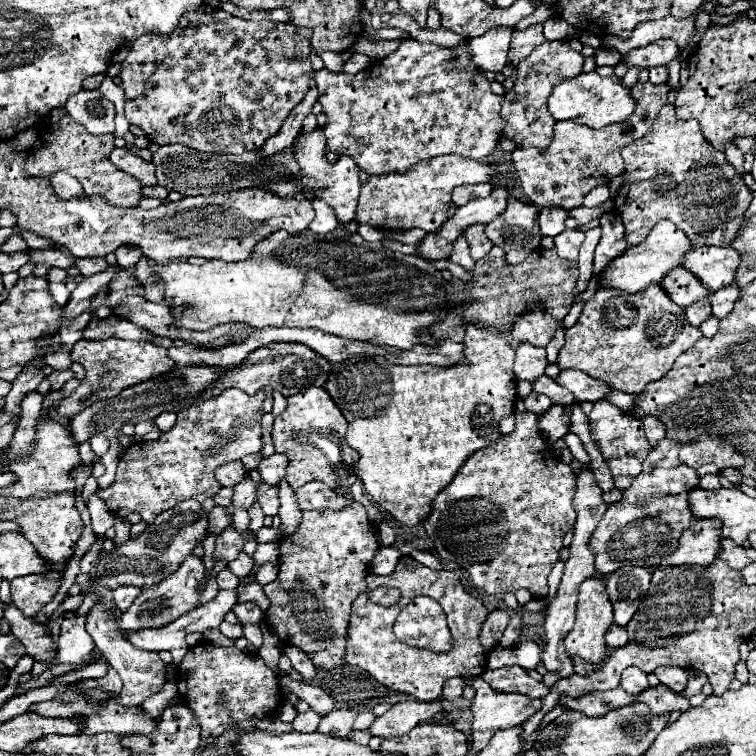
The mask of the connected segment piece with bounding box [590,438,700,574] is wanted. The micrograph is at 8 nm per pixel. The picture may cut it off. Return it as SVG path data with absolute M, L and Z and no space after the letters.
M662 438L644 460L644 470L634 478L632 486L624 490L622 500L606 510L590 540L598 574L612 574L622 566L658 564L678 548L682 530L694 520L688 506L688 492L700 482L696 470L678 460L678 452L680 444L676 440Z

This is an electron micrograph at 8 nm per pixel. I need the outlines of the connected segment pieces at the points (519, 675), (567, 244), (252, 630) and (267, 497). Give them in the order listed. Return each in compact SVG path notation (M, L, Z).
M520 666L486 670L482 674L482 680L490 684L490 688L494 688L496 692L506 692L506 694L526 694L532 698L542 698L546 696L546 692L550 692L548 686L530 678L526 670Z
M564 230L562 234L558 234L554 238L554 242L556 242L556 252L558 252L560 258L576 262L578 260L578 250L580 250L580 246L584 242L584 232Z
M242 624L242 630L244 630L244 638L254 648L260 648L262 646L262 632L260 632L260 626L258 624Z
M260 484L258 488L258 504L264 510L266 516L276 516L278 508L280 508L280 500L278 500L278 486L270 486L270 484Z

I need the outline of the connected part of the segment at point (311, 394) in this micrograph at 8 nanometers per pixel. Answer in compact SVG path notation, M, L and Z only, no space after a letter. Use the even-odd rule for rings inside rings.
M306 388L294 396L288 396L286 410L276 416L272 440L276 452L288 456L286 480L296 490L306 482L324 482L338 494L348 494L350 486L356 482L354 466L358 462L358 452L352 450L346 440L348 422L324 388Z

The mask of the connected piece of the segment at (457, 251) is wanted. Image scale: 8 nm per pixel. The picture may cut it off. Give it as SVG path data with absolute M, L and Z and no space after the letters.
M460 236L454 244L452 244L452 252L450 252L450 260L460 264L462 268L466 270L472 270L474 268L474 260L470 256L470 250L468 250L468 244L466 244L466 238Z

